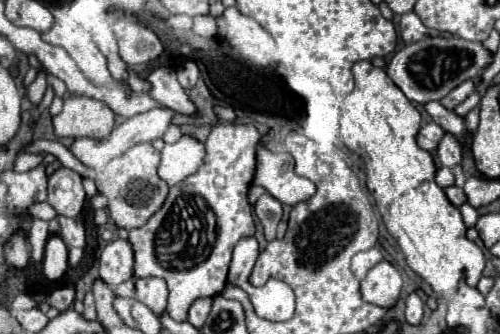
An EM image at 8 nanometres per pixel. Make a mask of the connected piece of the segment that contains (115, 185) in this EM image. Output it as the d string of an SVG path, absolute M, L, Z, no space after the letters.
M137 144L129 148L121 158L111 160L105 170L99 172L97 190L107 196L109 216L119 228L139 228L151 218L151 214L155 214L163 206L169 186L157 176L157 166L159 152L151 144Z

